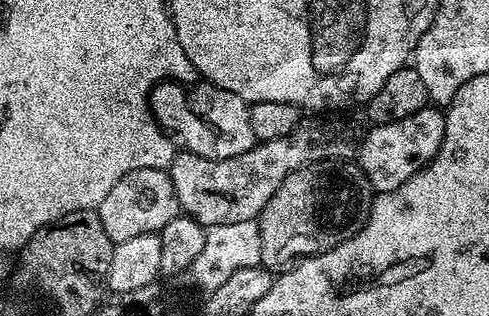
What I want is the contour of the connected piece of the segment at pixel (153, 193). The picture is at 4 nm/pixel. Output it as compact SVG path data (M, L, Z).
M141 169L128 171L108 195L98 204L97 210L100 223L104 223L104 231L108 231L111 241L117 243L124 239L132 239L135 235L159 234L172 219L180 216L180 206L172 179L166 169Z

